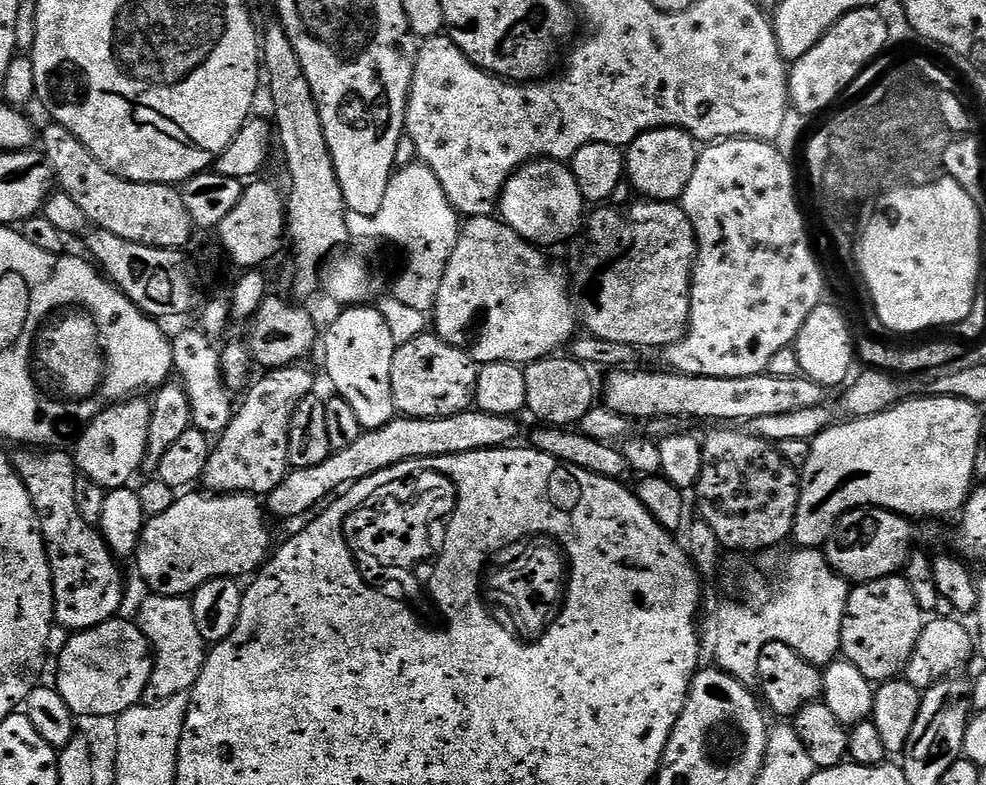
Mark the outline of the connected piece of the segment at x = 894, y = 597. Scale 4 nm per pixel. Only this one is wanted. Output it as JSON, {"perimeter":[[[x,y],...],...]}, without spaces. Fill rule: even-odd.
{"perimeter":[[[903,575],[883,576],[869,584],[857,584],[849,591],[840,631],[840,650],[867,680],[895,680],[908,667],[908,659],[916,648],[926,623],[925,609],[920,607],[917,593]]]}

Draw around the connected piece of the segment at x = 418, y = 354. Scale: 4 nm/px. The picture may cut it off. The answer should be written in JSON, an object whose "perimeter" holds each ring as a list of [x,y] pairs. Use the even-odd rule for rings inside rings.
{"perimeter":[[[435,334],[403,341],[394,354],[394,366],[390,366],[397,413],[404,418],[437,420],[469,411],[476,398],[477,371],[476,361]]]}

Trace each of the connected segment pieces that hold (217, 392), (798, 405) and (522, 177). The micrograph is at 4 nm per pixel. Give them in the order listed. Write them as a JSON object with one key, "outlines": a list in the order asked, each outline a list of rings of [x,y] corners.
{"outlines":[[[[196,328],[173,335],[171,343],[173,369],[178,371],[178,376],[180,372],[178,378],[191,406],[193,427],[206,435],[218,436],[233,418],[234,402],[232,404],[229,398],[231,395],[224,386],[217,347],[213,347],[211,339]]],[[[620,367],[611,369],[602,384],[602,404],[614,414],[629,422],[645,420],[651,422],[668,416],[685,416],[688,420],[716,420],[712,422],[747,422],[763,418],[769,414],[790,414],[794,410],[806,410],[810,406],[825,403],[825,389],[803,375],[778,378],[761,374],[746,378],[710,378],[709,376],[682,376],[671,370],[660,372],[639,372],[639,367]]],[[[529,160],[516,169],[500,190],[498,216],[509,224],[523,240],[537,246],[560,244],[576,231],[581,231],[586,220],[586,201],[574,174],[567,163],[558,160]]]]}

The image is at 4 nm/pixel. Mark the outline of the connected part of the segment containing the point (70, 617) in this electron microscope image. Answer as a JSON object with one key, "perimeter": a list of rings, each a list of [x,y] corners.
{"perimeter":[[[20,450],[14,456],[16,473],[22,478],[26,490],[32,499],[36,511],[36,520],[40,523],[40,533],[44,535],[44,548],[48,552],[48,561],[52,571],[52,589],[54,590],[54,620],[57,625],[68,628],[69,633],[84,632],[87,628],[98,626],[113,619],[124,600],[124,580],[120,577],[117,557],[112,555],[103,536],[93,525],[82,522],[78,506],[74,506],[74,482],[78,475],[75,459],[64,450]]]}

